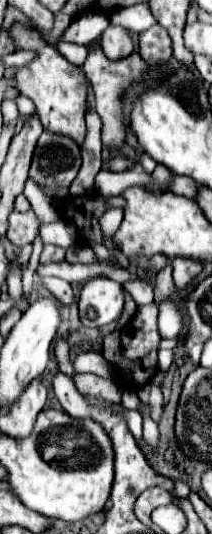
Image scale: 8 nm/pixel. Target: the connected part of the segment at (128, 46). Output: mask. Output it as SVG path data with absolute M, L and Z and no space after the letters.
M110 25L102 33L100 39L102 39L102 51L110 61L120 61L120 59L132 55L132 51L134 51L134 43L122 27Z

